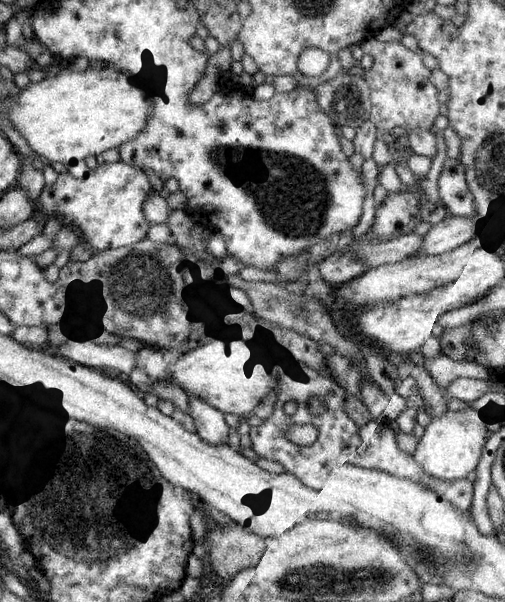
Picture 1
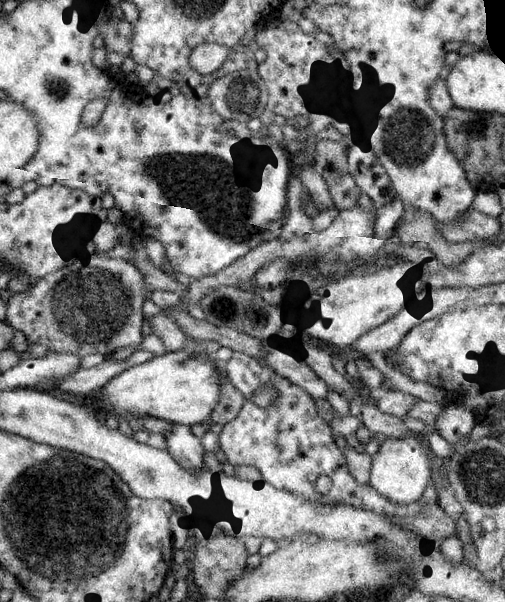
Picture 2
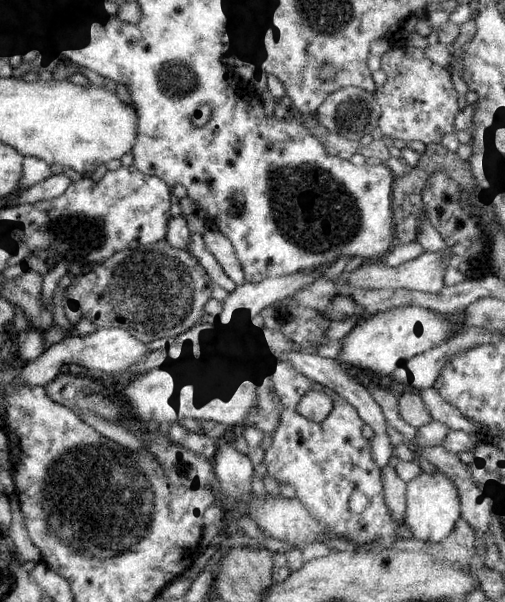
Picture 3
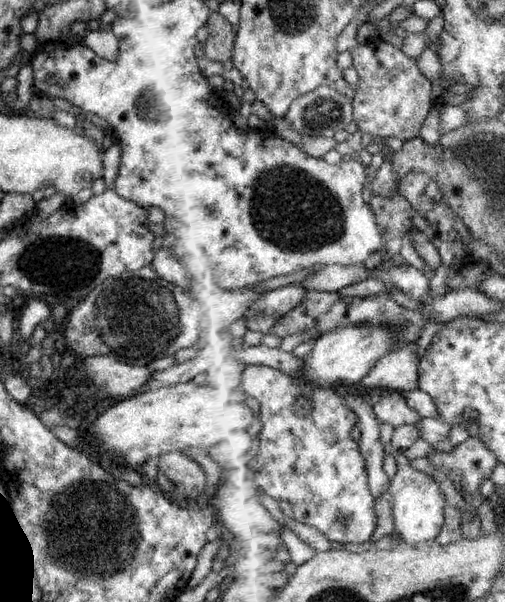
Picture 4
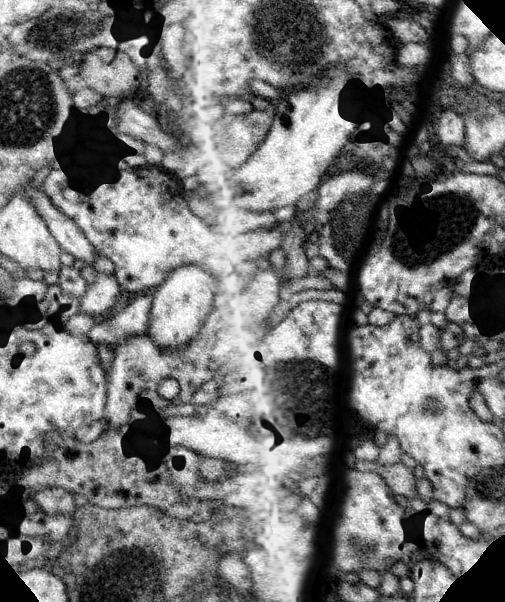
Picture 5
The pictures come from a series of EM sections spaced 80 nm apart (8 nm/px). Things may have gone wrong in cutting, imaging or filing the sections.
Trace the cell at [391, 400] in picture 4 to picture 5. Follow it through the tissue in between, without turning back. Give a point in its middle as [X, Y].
[98, 298]

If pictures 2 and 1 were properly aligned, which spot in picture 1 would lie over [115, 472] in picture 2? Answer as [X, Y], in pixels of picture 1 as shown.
[146, 454]

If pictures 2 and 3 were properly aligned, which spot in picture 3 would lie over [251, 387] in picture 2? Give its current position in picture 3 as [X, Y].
[299, 397]

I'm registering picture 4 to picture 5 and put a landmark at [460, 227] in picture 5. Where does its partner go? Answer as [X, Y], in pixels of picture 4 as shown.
[40, 248]

